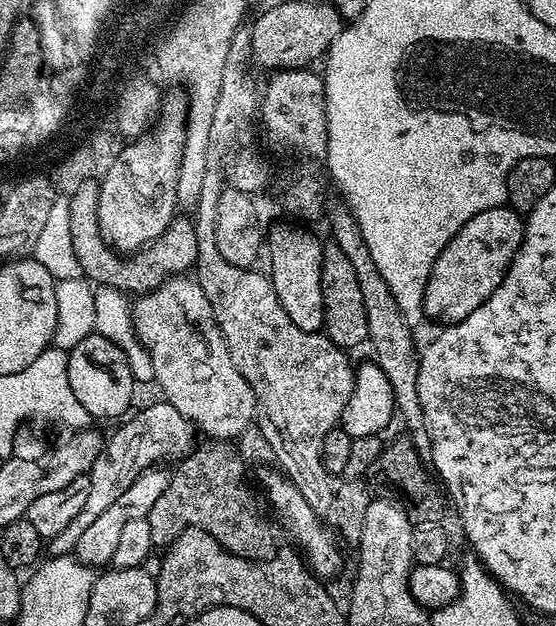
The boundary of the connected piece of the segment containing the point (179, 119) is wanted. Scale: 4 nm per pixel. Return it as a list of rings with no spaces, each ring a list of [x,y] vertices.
[[[170,98],[161,103],[160,113],[153,123],[152,129],[123,145],[118,159],[106,174],[105,181],[110,182],[110,194],[99,193],[98,218],[102,238],[110,249],[122,256],[130,256],[135,252],[153,244],[166,230],[171,229],[174,209],[180,206],[178,201],[178,173],[180,160],[184,152],[186,139],[186,116],[188,106],[181,98]]]

